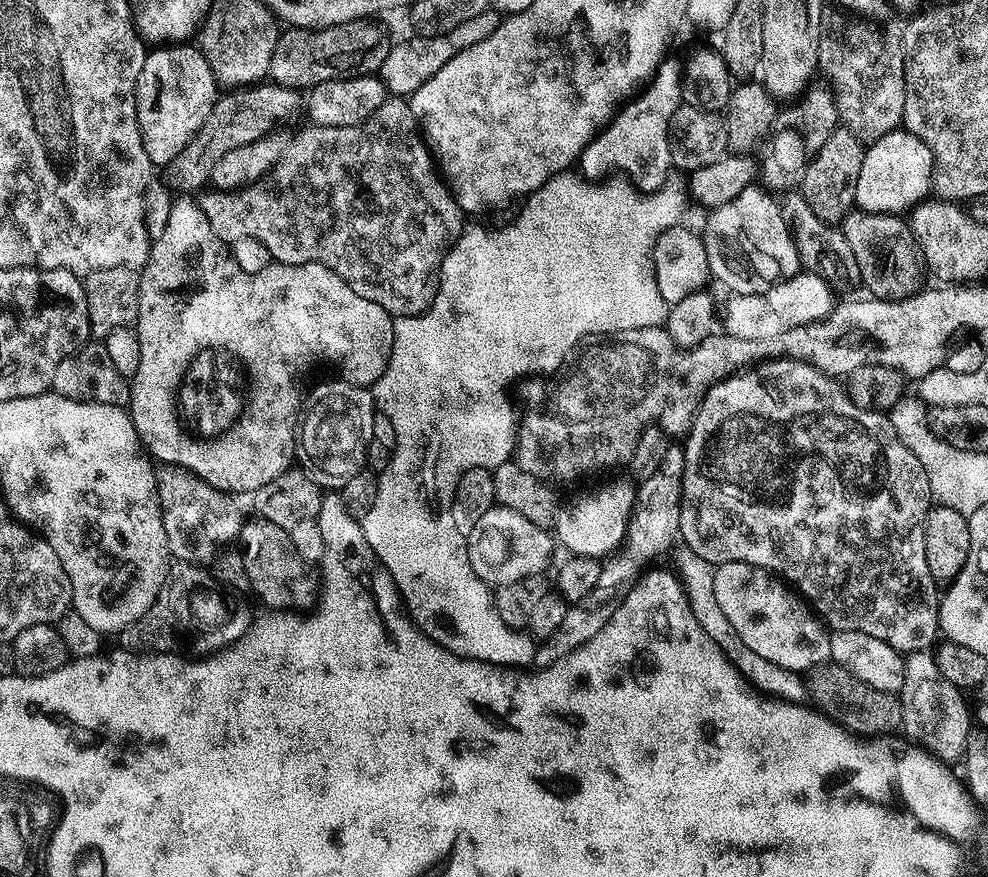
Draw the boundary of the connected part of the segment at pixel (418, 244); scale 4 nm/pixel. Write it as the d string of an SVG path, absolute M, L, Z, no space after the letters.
M404 98L385 99L384 105L369 120L354 126L317 124L307 127L294 140L289 139L285 143L278 162L260 183L238 192L204 190L199 193L198 203L202 214L206 214L206 222L210 222L210 230L214 230L216 237L229 246L235 246L239 240L257 240L272 255L269 257L278 264L321 264L326 266L331 272L338 274L338 278L342 278L342 282L346 282L346 286L350 286L350 290L354 290L354 294L358 294L362 298L370 298L370 302L378 302L378 306L382 306L382 310L386 310L394 318L397 316L419 316L430 303L428 279L431 276L433 279L440 263L444 261L444 256L460 237L460 233L464 231L466 216L460 211L452 193L448 191L448 185L444 183L433 161L432 153L429 152L428 145L424 143L421 133L417 129L416 119L412 117L408 100Z

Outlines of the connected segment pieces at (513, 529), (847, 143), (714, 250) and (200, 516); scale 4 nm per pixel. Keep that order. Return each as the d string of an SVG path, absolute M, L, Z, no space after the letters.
M497 506L486 510L482 522L474 526L466 539L470 566L474 566L474 574L489 586L522 582L531 576L547 573L548 563L552 560L553 533L542 526L534 526L534 522L522 518L522 514L514 514L509 508Z
M837 127L835 132L822 142L817 152L812 153L805 163L799 177L799 191L803 192L806 202L810 202L810 210L822 218L822 222L836 226L844 219L847 212L853 211L858 190L858 174L862 170L862 158L865 145L847 128Z
M759 186L742 190L734 202L711 209L707 216L702 239L706 246L708 271L714 280L716 278L718 283L729 288L729 293L741 296L765 292L801 271L796 243L777 197L763 192Z
M171 466L156 468L156 485L162 510L162 526L166 526L168 555L173 561L208 566L217 559L221 550L231 545L228 544L231 540L239 541L250 512L247 495L219 492L192 472Z

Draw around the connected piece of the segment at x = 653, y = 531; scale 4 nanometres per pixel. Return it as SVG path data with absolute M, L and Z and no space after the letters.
M669 443L662 466L650 474L650 478L639 481L634 515L628 524L630 544L634 551L642 554L660 554L672 543L677 543L680 534L680 503L684 493L684 450L679 443Z

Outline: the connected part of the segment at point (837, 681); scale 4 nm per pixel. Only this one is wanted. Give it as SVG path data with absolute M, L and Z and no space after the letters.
M831 662L815 669L807 677L806 692L824 716L860 738L891 737L901 731L904 723L904 708L897 693L874 690L874 686L866 686L862 678L854 678L850 670Z

